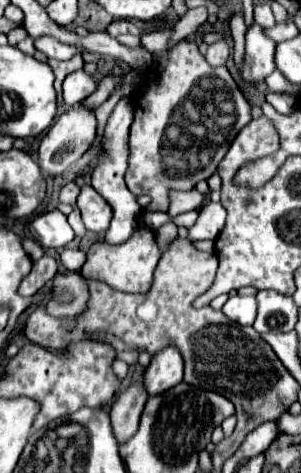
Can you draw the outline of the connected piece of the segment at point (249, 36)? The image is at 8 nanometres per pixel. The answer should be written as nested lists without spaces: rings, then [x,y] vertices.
[[[253,24],[247,30],[245,40],[245,56],[239,72],[247,84],[255,86],[259,82],[265,82],[265,78],[275,70],[275,42],[263,34],[263,28],[259,24]]]

